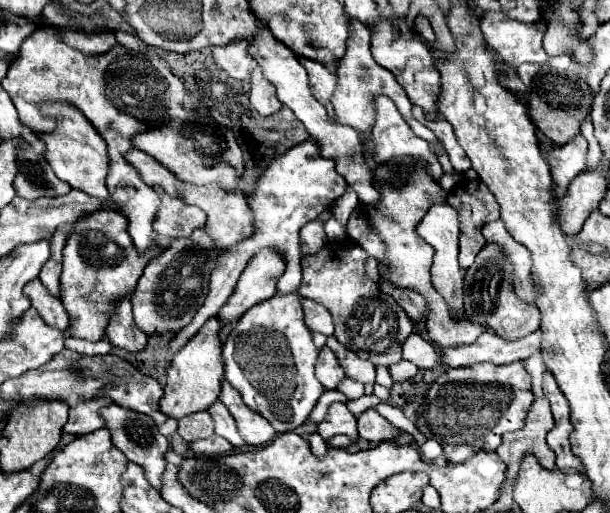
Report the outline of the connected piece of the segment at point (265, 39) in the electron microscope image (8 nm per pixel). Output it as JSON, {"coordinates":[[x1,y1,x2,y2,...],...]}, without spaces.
{"coordinates":[[259,31,253,37,249,51,257,59,257,63,261,65,263,75,275,85,279,101,285,107,289,107,297,115,297,119,307,127,309,135,317,141,319,151,327,159,335,161,335,169,339,171,339,175,345,177,347,185,355,189,355,193,359,197,359,203,377,207,379,199,381,199,381,193,373,183,373,171,367,165,367,159,365,159,367,155,363,151,363,143,359,139,359,133,353,127,347,127,347,125,341,125,341,123,329,119,325,107,311,95,311,87,309,87,309,81,307,81,307,71,301,67,299,57,289,47,279,43,269,31]]}

